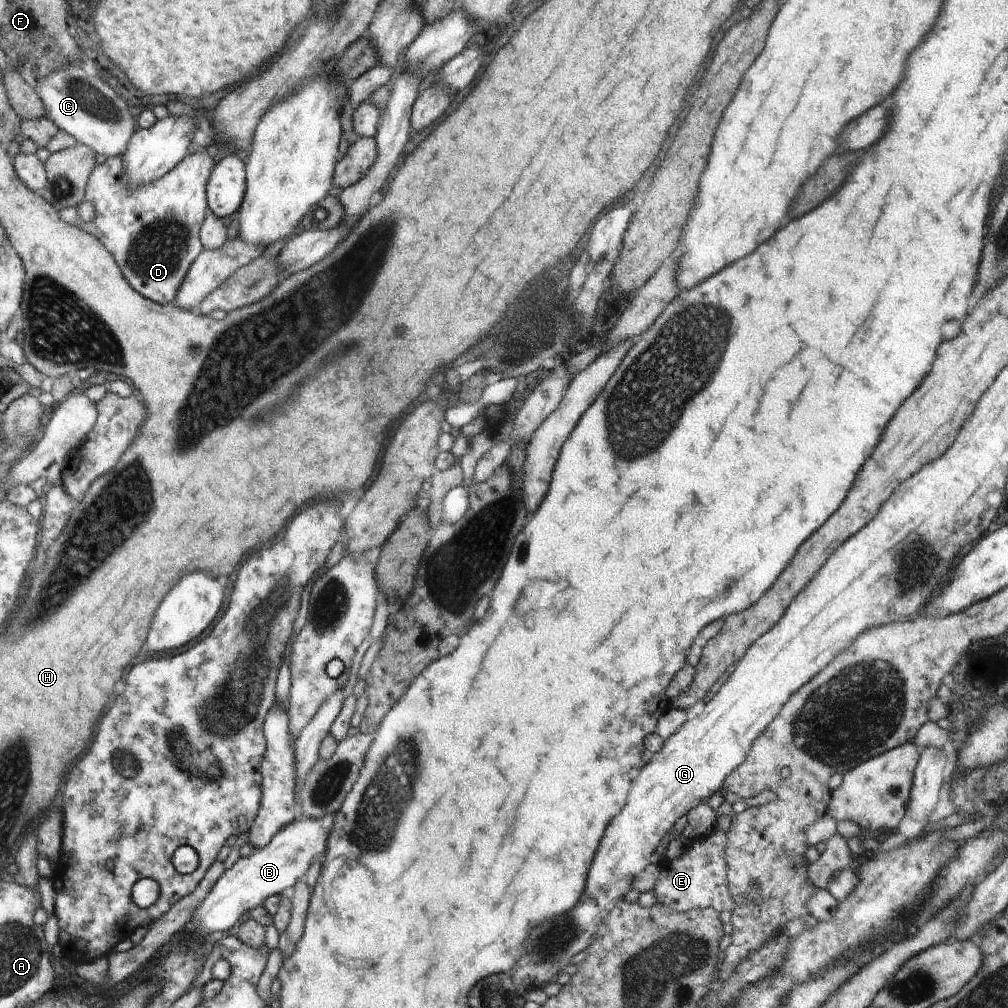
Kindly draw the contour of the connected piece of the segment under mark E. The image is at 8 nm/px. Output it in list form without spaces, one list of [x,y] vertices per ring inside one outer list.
[[[716,828],[710,836],[692,842],[680,858],[662,864],[653,888],[657,902],[685,913],[699,908],[713,908],[716,912],[732,910],[735,903],[727,883],[726,841],[726,833]]]

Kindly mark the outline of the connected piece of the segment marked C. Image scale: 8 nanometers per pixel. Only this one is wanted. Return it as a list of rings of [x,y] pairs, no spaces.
[[[76,63],[51,72],[35,85],[47,117],[59,130],[70,133],[80,144],[88,145],[96,154],[122,156],[134,135],[134,118],[126,102],[116,95],[99,76],[89,75]]]

